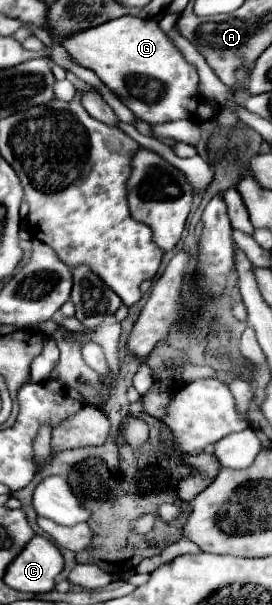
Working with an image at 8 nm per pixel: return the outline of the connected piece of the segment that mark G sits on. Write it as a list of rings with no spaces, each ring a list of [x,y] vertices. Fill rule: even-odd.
[[[122,16],[100,24],[84,34],[66,38],[64,48],[76,64],[90,68],[96,76],[148,124],[192,120],[200,106],[198,68],[182,56],[174,42],[160,30],[158,22],[136,16]]]

